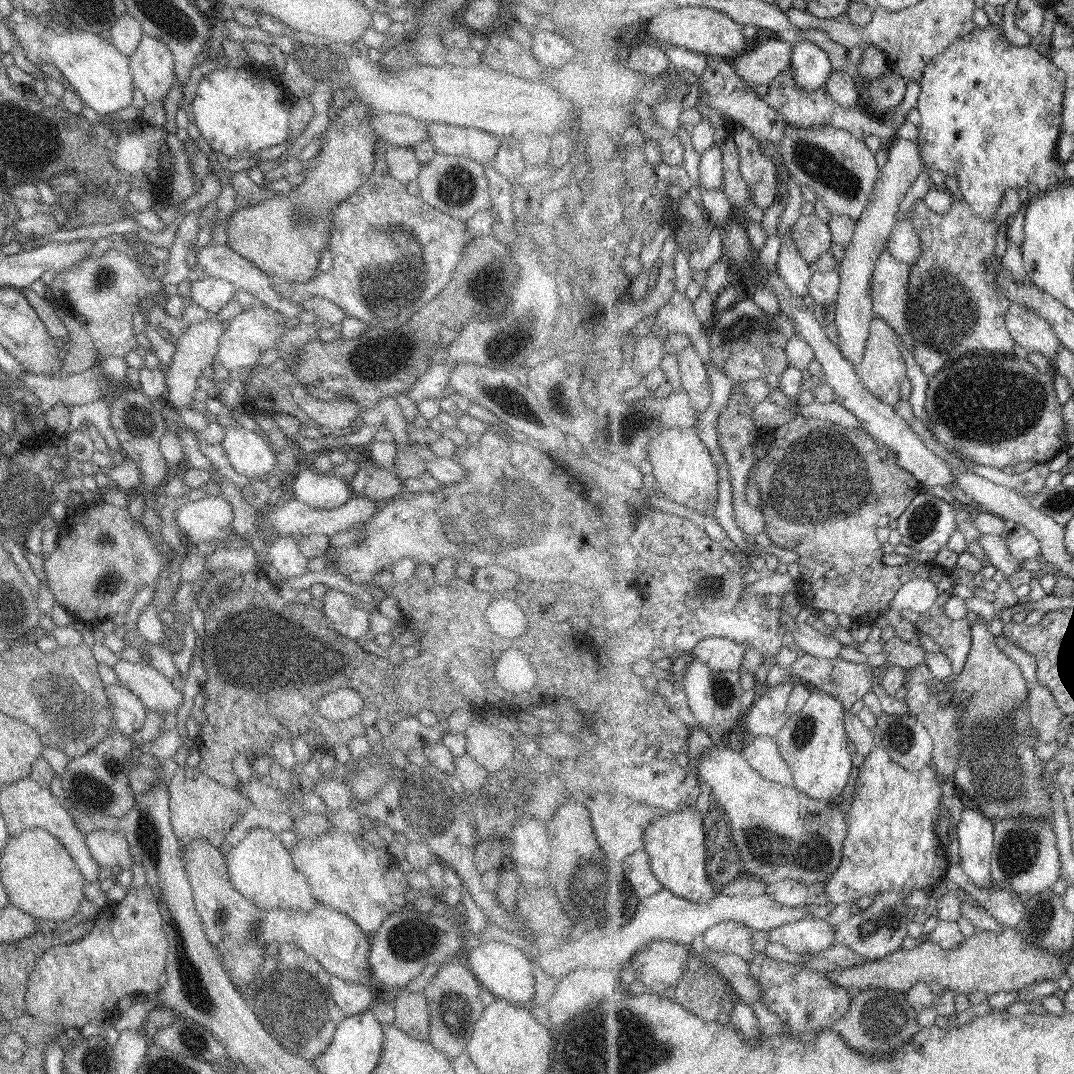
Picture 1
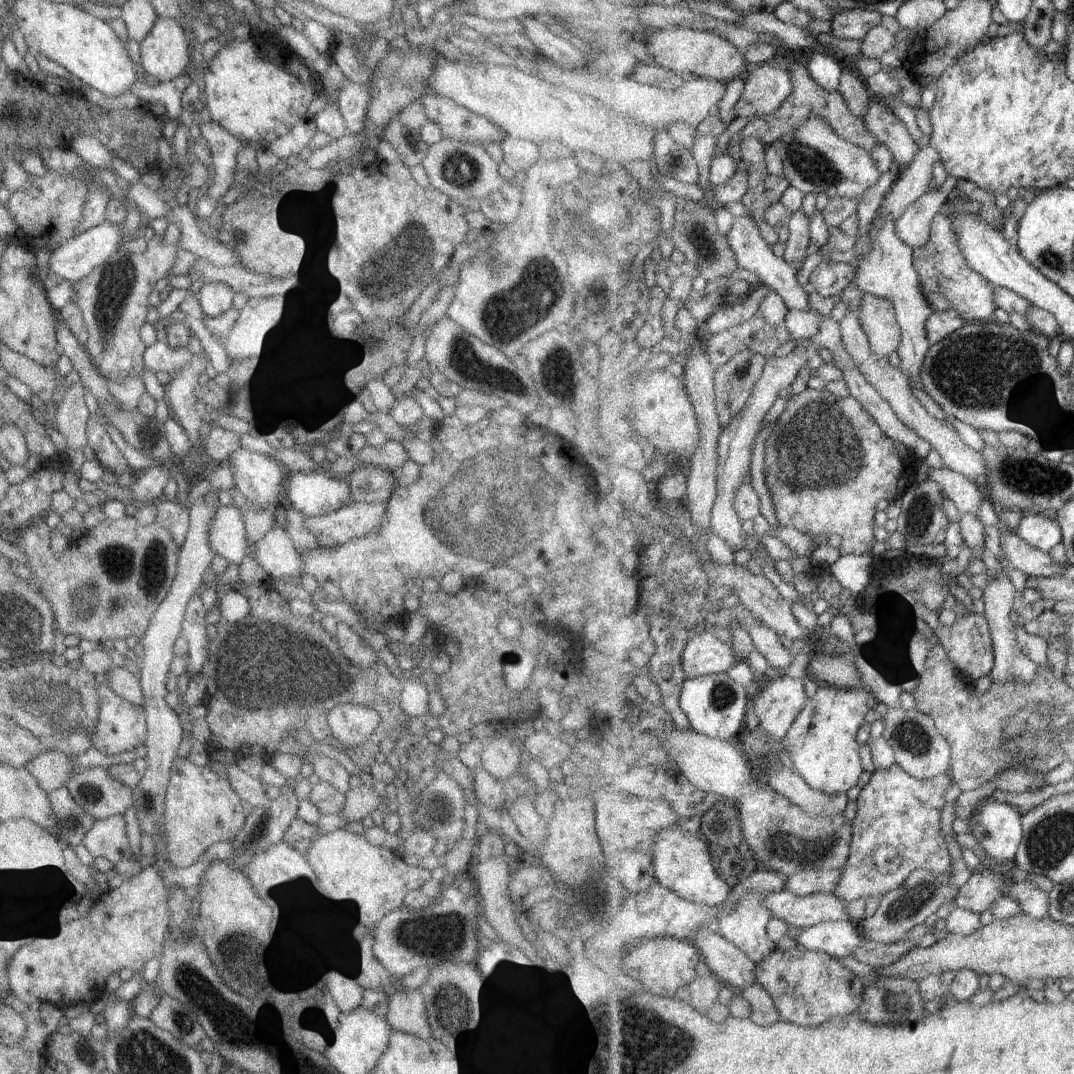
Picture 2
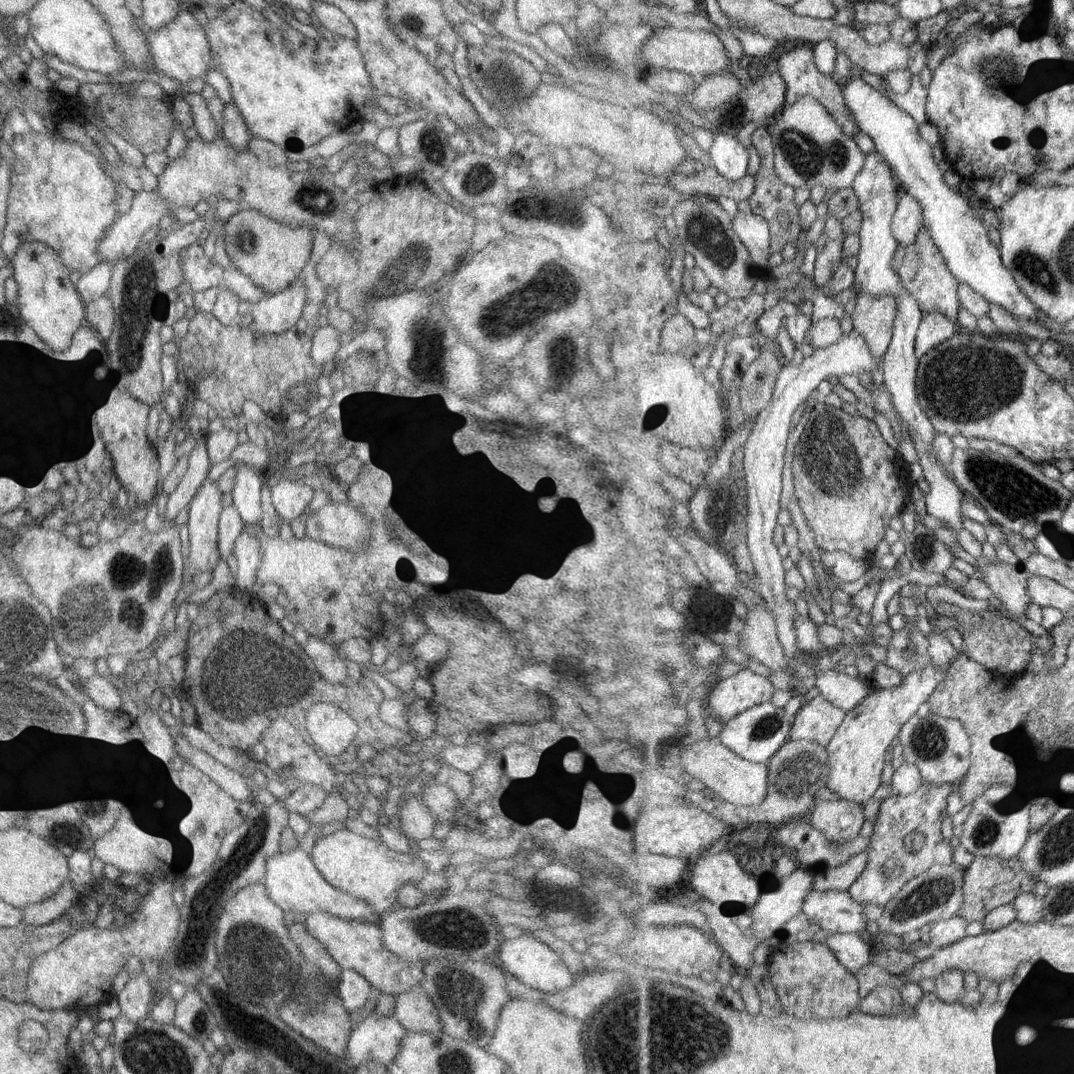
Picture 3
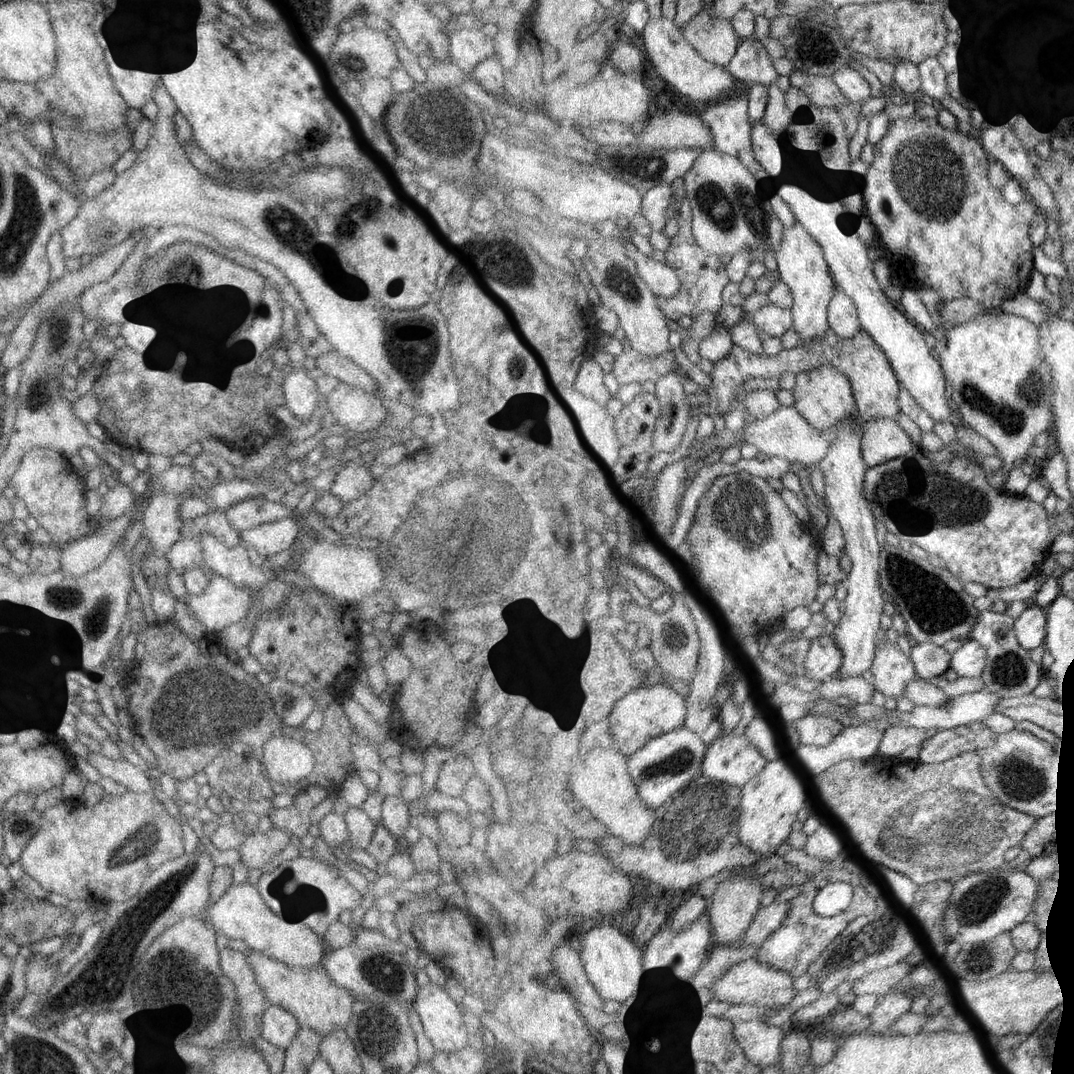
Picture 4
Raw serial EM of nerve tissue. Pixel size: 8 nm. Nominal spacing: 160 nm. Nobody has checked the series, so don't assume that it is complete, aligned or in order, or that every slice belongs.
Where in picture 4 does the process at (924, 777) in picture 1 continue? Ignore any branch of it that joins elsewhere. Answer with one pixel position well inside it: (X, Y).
(800, 941)

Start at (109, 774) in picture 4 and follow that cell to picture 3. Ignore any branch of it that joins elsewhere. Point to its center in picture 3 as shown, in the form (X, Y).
(236, 786)

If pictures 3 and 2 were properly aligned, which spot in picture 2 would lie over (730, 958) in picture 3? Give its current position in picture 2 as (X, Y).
(708, 968)

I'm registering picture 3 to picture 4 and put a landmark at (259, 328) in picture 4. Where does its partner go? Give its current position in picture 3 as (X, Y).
(298, 297)

